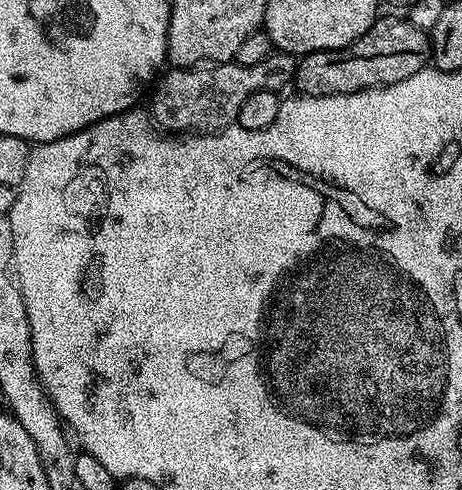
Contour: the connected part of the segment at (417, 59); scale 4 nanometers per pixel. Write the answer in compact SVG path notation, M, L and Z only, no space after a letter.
M378 17L351 45L334 51L313 51L300 56L295 87L302 95L346 95L366 91L369 87L380 87L387 83L403 81L419 73L431 63L429 32L415 29L408 18L385 19Z

